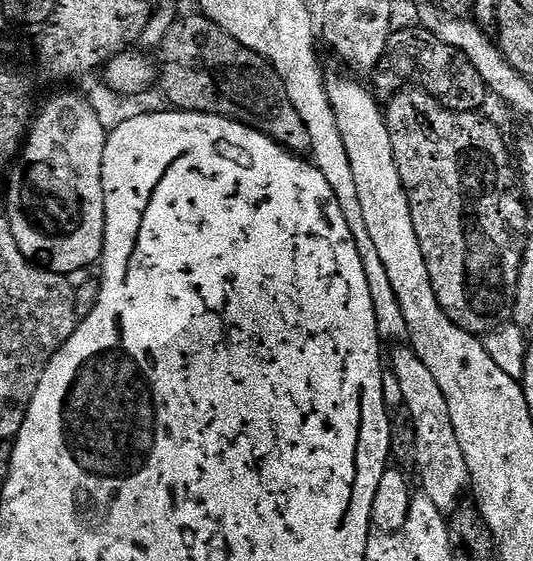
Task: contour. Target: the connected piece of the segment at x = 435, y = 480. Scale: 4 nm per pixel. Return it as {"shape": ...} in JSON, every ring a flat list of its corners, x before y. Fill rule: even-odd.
{"shape":[[397,345,393,350,393,371,391,367,391,379,397,382,397,391,401,394,400,402,411,411,412,420,415,423,415,436,417,441,416,470,421,470,420,490,440,511,452,513,462,506,461,499,471,487,471,476,467,469,467,457,463,457,463,448,459,445,459,437,455,437,455,425,451,425,451,413,447,409,447,397,443,397,443,389,439,389,439,381,435,381,435,373,427,370,427,365,419,361,417,354,413,352,412,346]]}

